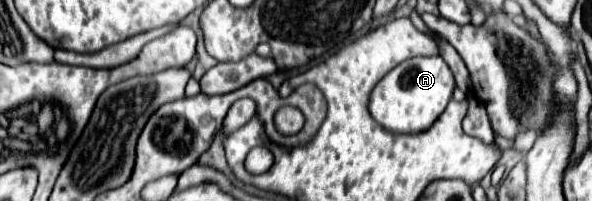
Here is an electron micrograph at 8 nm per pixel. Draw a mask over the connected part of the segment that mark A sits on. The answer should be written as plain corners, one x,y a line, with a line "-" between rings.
417,56
393,68
371,92
369,114
377,124
391,132
427,130
449,104
455,90
455,80
441,56

